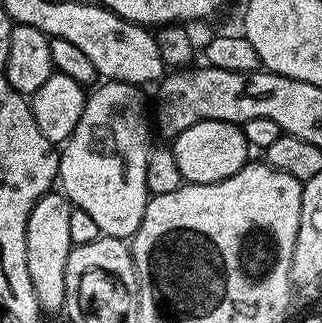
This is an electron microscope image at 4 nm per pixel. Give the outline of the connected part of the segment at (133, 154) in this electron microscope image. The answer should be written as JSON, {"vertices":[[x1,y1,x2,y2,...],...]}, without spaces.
{"vertices":[[103,81,95,89,87,96,77,129,62,144,57,183,71,204,93,217,106,238,127,241,141,225,149,198,147,156,153,150,153,127,143,116,149,103,133,83]]}

